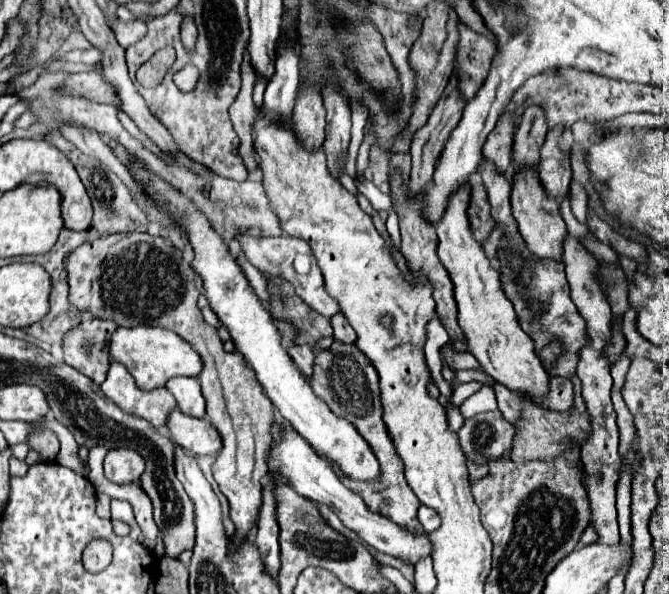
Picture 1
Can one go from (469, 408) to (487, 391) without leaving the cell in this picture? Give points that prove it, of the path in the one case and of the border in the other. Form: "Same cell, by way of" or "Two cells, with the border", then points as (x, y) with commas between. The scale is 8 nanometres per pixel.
Same cell, by way of (478, 401)

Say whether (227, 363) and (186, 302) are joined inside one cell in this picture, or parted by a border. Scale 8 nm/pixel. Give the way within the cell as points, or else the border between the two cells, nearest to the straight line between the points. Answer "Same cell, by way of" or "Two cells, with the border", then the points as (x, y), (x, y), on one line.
Same cell, by way of (218, 361)

